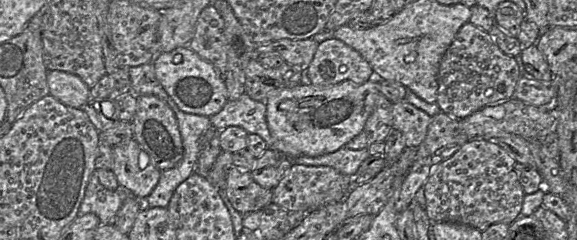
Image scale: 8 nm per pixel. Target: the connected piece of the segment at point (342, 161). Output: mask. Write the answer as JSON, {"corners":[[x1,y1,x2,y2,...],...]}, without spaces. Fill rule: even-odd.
{"corners":[[341,147,335,152,319,156,299,156,292,160,292,164,304,164,309,166,329,166,340,174,354,175,361,163,370,156,367,149,353,150]]}

